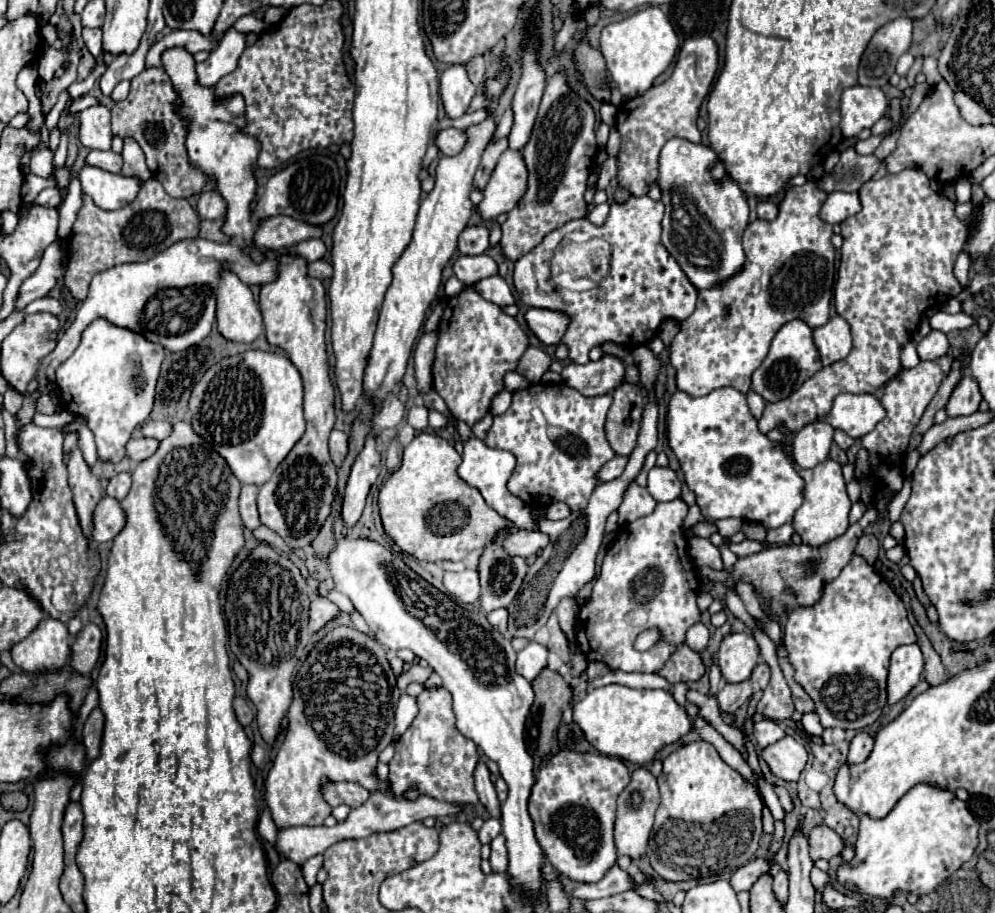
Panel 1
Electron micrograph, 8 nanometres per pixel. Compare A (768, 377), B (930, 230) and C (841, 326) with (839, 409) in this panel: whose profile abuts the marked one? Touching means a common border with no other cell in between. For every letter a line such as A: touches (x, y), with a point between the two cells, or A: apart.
A: apart
B: touches (838, 394)
C: apart

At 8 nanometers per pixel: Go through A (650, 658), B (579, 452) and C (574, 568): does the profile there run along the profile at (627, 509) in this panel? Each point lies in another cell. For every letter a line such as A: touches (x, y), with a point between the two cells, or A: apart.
A: touches (640, 517)
B: apart
C: touches (624, 493)

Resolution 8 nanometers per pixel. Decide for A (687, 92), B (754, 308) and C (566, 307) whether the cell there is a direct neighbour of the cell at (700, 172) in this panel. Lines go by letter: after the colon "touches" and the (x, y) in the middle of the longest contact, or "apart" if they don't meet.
A: touches (664, 144)
B: touches (737, 272)
C: touches (670, 253)

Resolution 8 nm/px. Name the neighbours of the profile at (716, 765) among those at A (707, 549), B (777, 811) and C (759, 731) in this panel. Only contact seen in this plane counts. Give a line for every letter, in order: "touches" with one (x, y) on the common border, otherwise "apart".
A: apart
B: touches (760, 794)
C: apart

